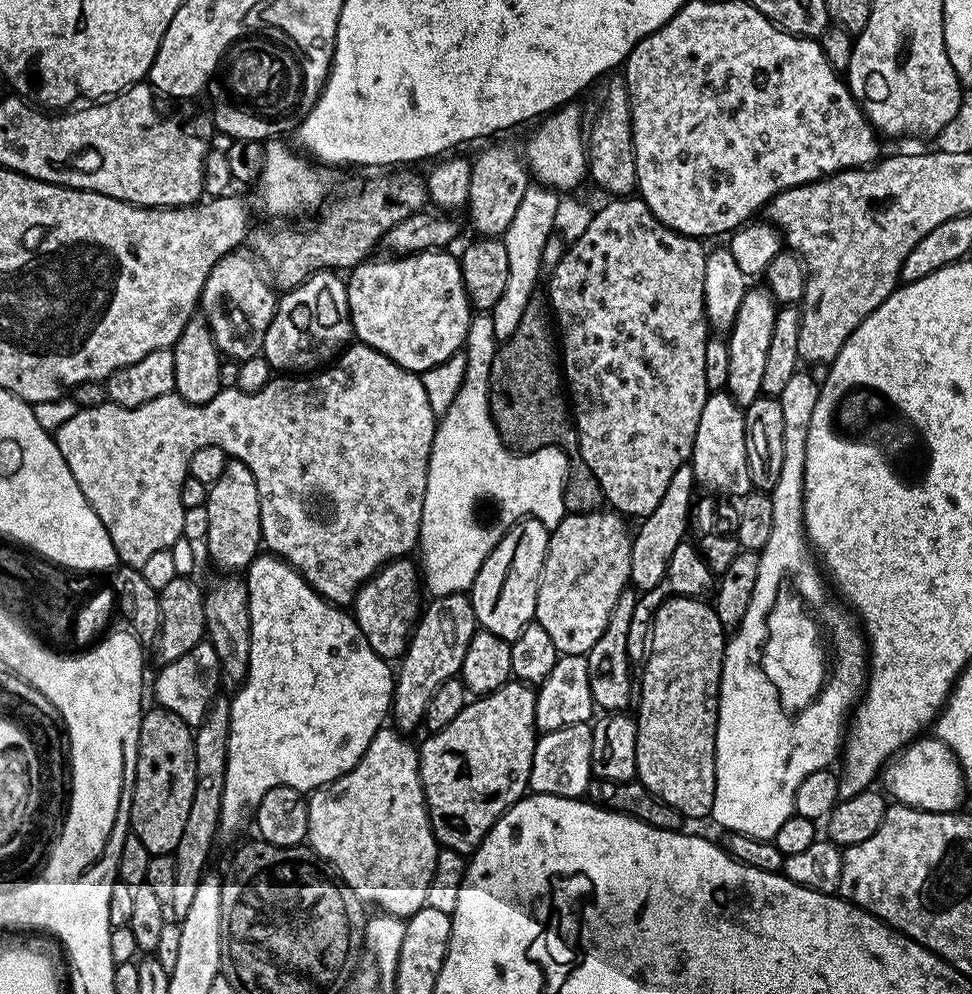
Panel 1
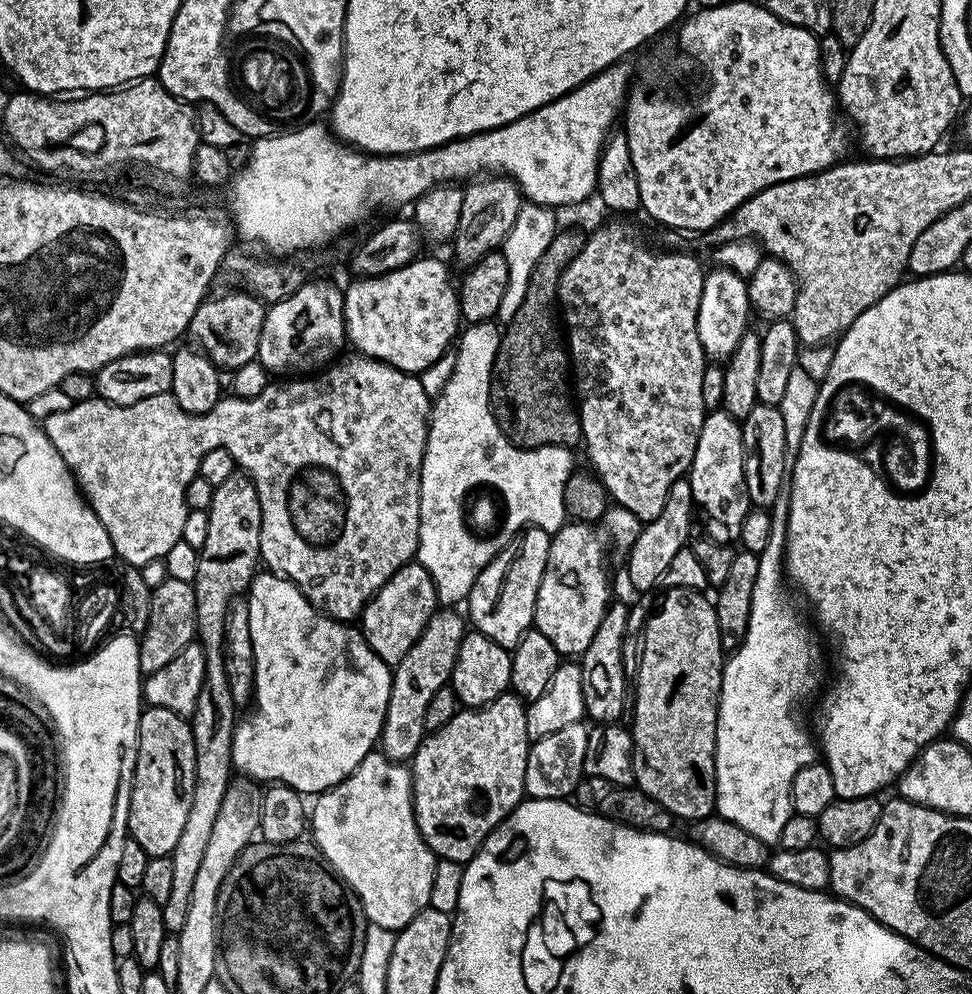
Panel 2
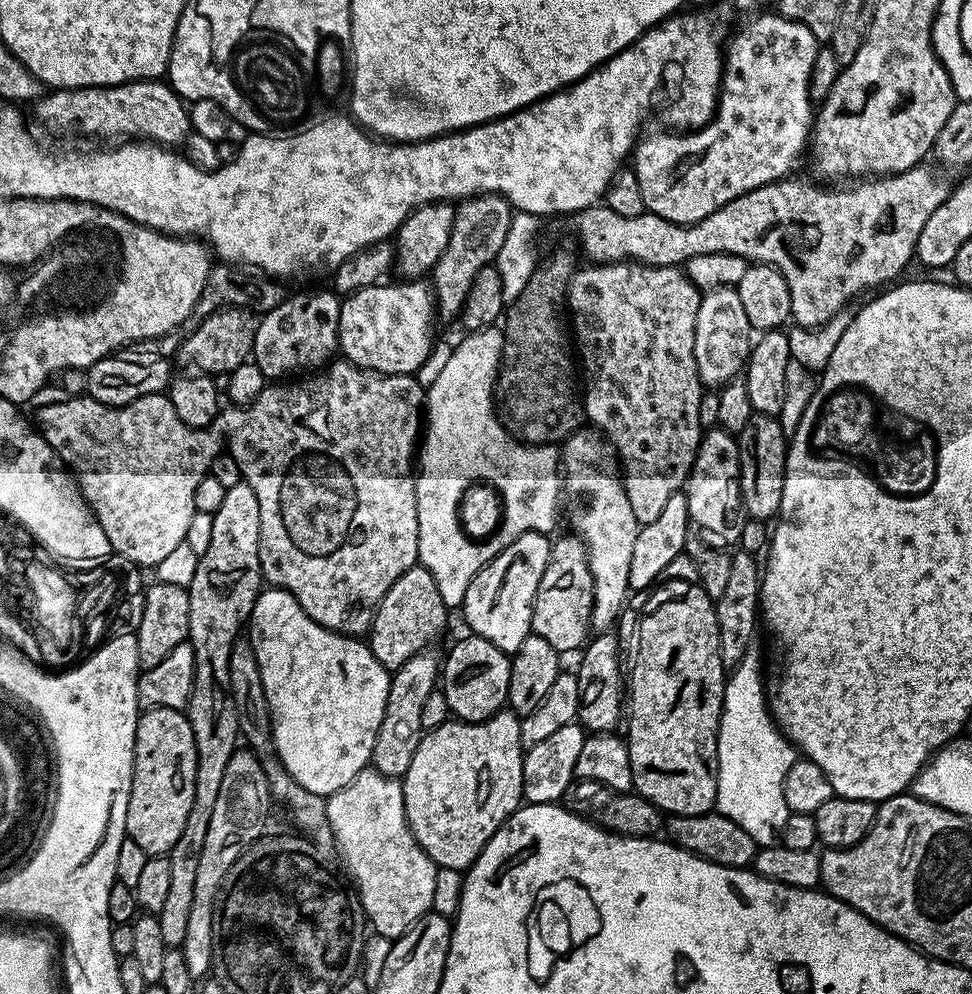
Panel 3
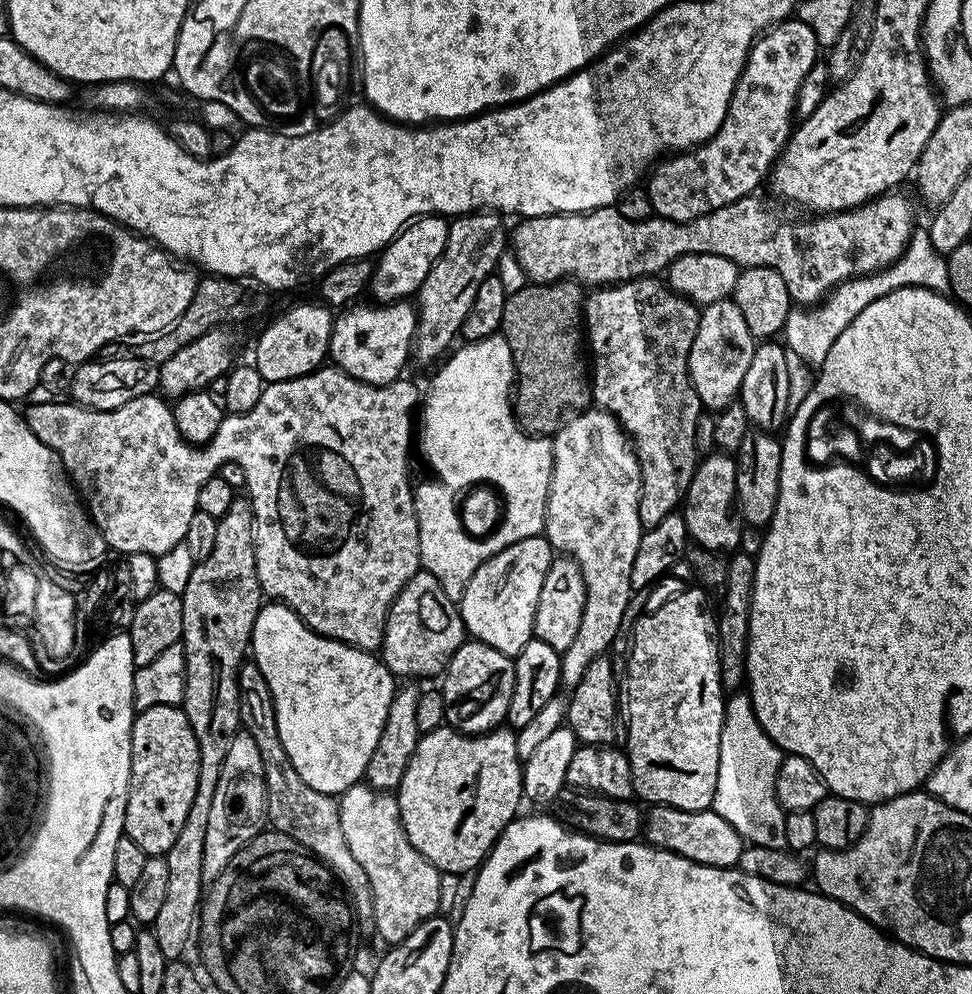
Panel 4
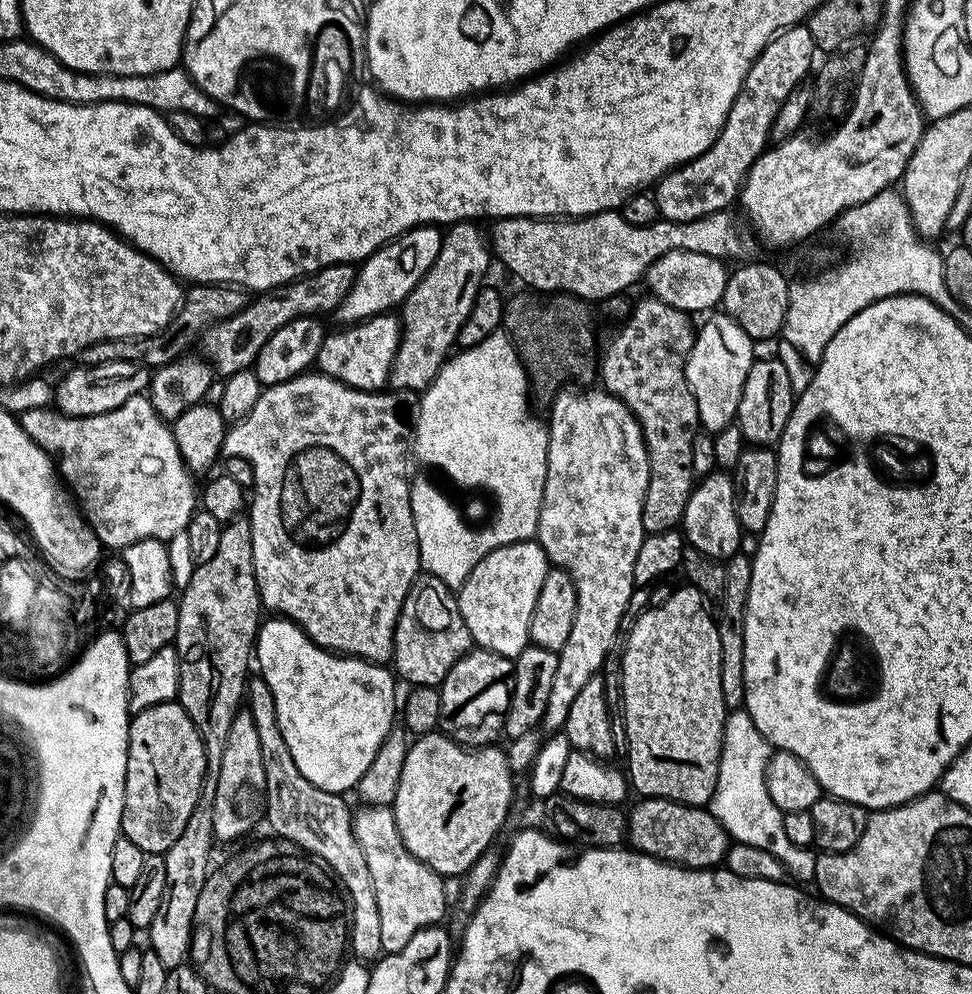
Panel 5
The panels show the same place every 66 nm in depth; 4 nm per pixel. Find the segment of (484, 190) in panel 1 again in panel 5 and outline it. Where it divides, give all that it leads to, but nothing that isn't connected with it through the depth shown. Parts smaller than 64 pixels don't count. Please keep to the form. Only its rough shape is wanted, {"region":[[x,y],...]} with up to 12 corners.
{"region":[[447,225],[399,309],[388,384],[420,394],[485,287],[490,240]]}

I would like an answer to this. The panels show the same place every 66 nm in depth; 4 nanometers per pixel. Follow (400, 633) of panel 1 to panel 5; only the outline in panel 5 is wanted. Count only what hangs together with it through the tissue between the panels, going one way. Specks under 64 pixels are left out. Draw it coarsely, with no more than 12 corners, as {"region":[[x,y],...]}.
{"region":[[417,578],[394,630],[395,675],[437,687],[472,647],[457,593]]}

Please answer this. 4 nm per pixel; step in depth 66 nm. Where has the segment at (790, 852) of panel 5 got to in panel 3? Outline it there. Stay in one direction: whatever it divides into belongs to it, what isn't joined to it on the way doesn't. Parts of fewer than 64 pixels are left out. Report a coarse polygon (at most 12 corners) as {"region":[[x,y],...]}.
{"region":[[746,653],[724,686],[716,808],[777,843],[798,759]]}

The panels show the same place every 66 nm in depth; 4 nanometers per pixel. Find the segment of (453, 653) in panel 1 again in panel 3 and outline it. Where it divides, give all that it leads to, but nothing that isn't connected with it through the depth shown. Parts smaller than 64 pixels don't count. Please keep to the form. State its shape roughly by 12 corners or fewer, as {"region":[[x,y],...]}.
{"region":[[414,654],[390,676],[371,767],[400,780],[424,737],[442,660]]}

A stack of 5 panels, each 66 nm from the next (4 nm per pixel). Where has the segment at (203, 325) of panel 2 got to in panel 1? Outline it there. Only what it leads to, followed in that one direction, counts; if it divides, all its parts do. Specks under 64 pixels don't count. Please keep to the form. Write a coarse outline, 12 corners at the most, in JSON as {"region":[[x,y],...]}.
{"region":[[228,252],[199,302],[218,350],[261,355],[277,289]]}

